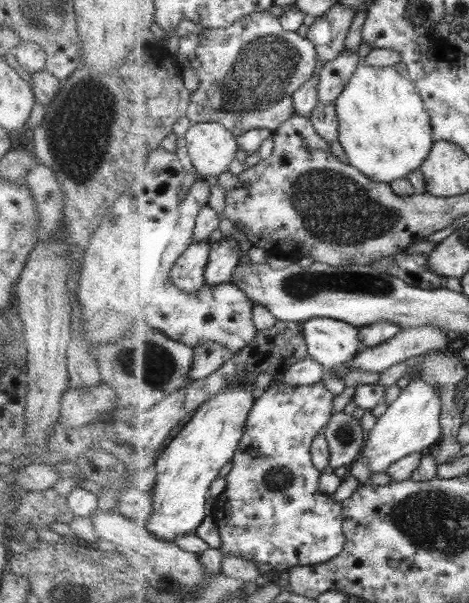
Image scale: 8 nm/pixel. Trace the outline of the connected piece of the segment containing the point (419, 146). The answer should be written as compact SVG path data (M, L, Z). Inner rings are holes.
M363 63L336 104L341 120L341 144L349 162L376 182L392 184L395 180L407 178L412 172L420 170L431 157L436 144L435 127L418 84L407 71L398 72L395 66L384 68Z

